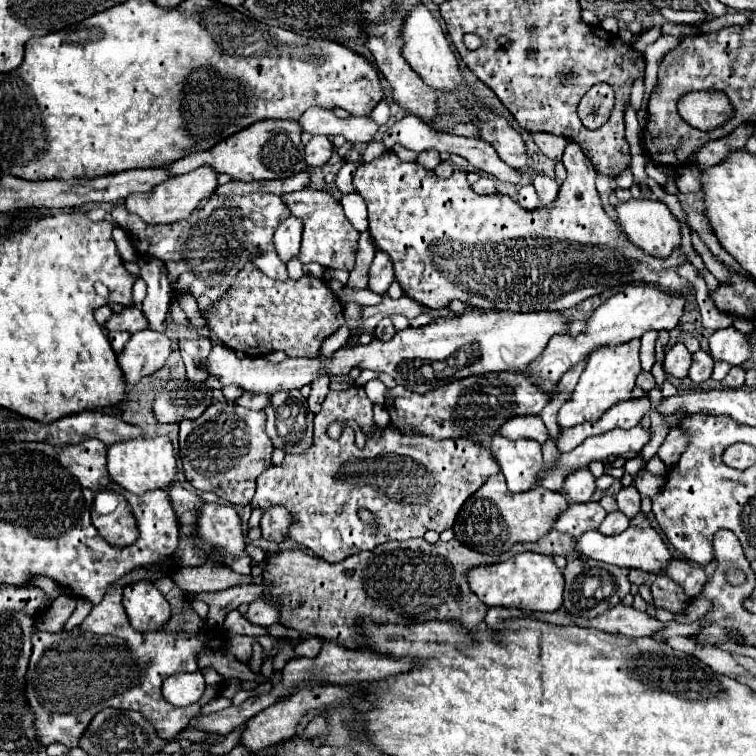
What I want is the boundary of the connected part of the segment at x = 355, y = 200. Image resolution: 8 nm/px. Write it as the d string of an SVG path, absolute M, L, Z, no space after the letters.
M354 192L354 194L346 194L346 196L342 196L340 204L342 204L342 208L344 208L344 214L346 214L348 222L350 222L358 232L368 230L366 204L364 204L364 200L362 200L356 192Z

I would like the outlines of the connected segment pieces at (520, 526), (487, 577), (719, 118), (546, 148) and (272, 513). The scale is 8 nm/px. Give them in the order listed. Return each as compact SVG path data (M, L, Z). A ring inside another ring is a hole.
M496 474L490 476L486 484L464 502L452 530L456 532L456 538L468 548L488 556L500 556L516 542L536 542L546 536L554 526L558 512L564 512L566 508L568 502L560 492L550 492L540 486L522 494L512 494L506 488L504 476Z
M522 552L510 560L474 566L468 572L468 584L472 592L486 604L486 606L504 606L504 608L518 608L524 614L530 612L556 612L562 606L562 592L564 592L564 576L556 568L550 556Z
M688 92L678 100L679 114L694 128L710 130L726 124L726 120L734 114L730 100L724 92Z
M532 134L536 146L542 150L542 154L546 154L548 158L552 158L554 162L562 160L562 152L568 144L566 138L560 136L552 136L552 134Z
M274 506L268 508L262 516L260 528L262 528L262 538L270 540L270 542L284 542L288 538L288 528L294 522L294 514L282 506Z

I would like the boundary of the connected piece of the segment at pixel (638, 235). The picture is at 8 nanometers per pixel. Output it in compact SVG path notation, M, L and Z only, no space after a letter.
M630 198L628 202L622 202L620 206L616 206L618 218L628 234L628 238L642 248L646 254L654 256L654 258L666 258L670 256L670 252L674 252L674 248L680 248L680 240L682 240L682 230L680 230L680 222L676 220L676 216L668 210L668 206L660 200L634 200Z

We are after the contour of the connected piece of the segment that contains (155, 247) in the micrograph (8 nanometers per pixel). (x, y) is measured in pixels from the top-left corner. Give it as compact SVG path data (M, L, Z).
M252 192L236 198L204 198L198 208L190 214L188 220L172 222L172 224L148 224L126 210L124 204L112 208L112 218L116 226L120 226L128 238L132 240L138 256L158 258L166 264L170 288L174 294L192 294L202 312L214 308L214 304L224 296L226 286L232 284L232 274L244 268L246 260L254 260L254 264L274 280L288 280L286 264L278 260L274 252L272 236L282 220L290 216L290 210L274 194Z

